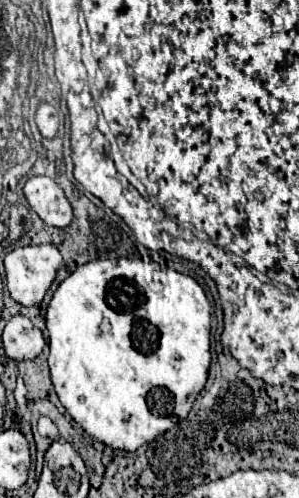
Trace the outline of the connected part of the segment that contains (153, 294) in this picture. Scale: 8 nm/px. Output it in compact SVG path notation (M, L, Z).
M140 255L137 258L121 257L115 261L109 259L97 259L91 263L85 263L81 267L77 267L55 291L49 307L47 307L47 331L49 331L49 369L51 369L51 379L55 385L55 391L59 395L59 401L63 403L63 407L67 409L67 413L99 443L109 445L113 449L123 449L123 451L137 451L141 445L153 441L155 437L163 435L165 431L173 429L177 425L177 419L185 419L189 415L189 411L193 409L193 403L197 399L197 395L203 391L205 383L207 383L207 373L209 373L209 365L211 365L211 305L205 297L205 291L201 289L201 285L189 277L189 275L181 275L177 271L171 269L163 269L151 259L150 262L144 262Z

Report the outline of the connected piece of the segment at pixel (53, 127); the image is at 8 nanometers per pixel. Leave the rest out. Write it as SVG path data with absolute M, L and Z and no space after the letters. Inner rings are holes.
M41 103L39 109L37 109L37 115L35 115L35 121L37 121L37 127L43 135L43 139L53 139L59 131L59 115L57 115L57 109L49 103Z

